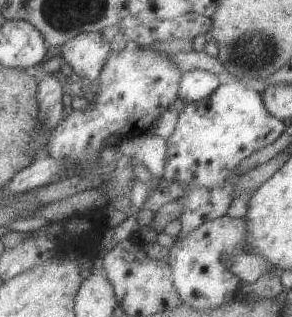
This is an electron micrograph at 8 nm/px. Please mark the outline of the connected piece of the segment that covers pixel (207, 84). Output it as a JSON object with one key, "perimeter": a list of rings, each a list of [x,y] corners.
{"perimeter":[[[190,70],[182,74],[178,84],[178,98],[196,101],[208,97],[219,86],[218,78],[206,70]]]}

